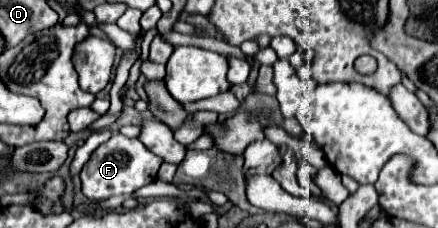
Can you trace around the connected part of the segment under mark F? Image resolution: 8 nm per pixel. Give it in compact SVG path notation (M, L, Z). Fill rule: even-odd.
M114 133L110 137L110 141L100 145L92 153L88 163L82 167L82 173L80 173L82 193L94 201L102 201L102 199L108 199L114 195L132 195L134 191L138 191L140 187L144 187L156 179L156 173L162 163L164 163L164 159L156 157L152 151L148 151L138 139L130 139L120 133Z

